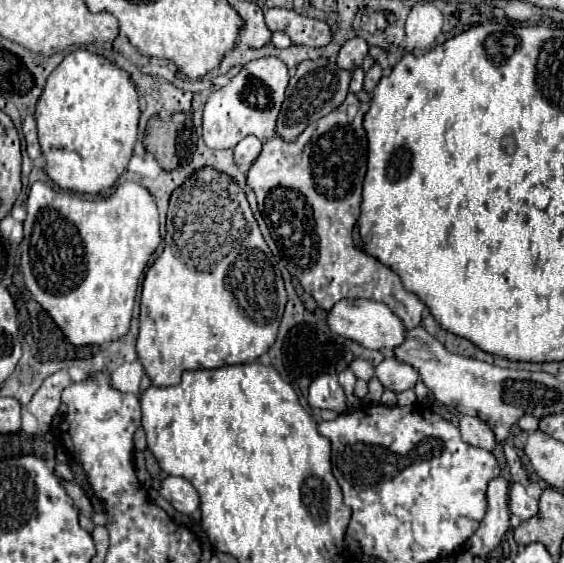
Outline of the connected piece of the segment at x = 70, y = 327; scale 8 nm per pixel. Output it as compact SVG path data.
M37 180L27 198L25 236L21 242L21 272L27 290L49 312L67 340L75 346L103 344L127 334L137 284L145 266L161 242L159 214L149 190L133 180L125 180L109 196L90 200L77 193L55 190L49 182Z

